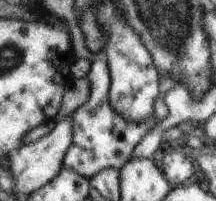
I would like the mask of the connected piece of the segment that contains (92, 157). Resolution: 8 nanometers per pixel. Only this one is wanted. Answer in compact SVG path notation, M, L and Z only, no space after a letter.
M95 57L87 77L90 82L90 96L72 115L72 144L66 151L63 167L78 172L86 180L92 180L92 176L100 174L107 168L120 170L129 161L134 148L144 138L144 134L148 134L160 119L152 114L148 120L136 124L136 122L128 122L120 114L116 114L110 104L111 78L105 59Z

